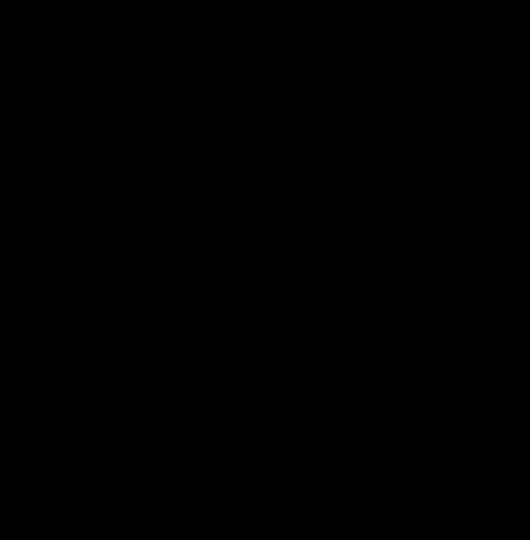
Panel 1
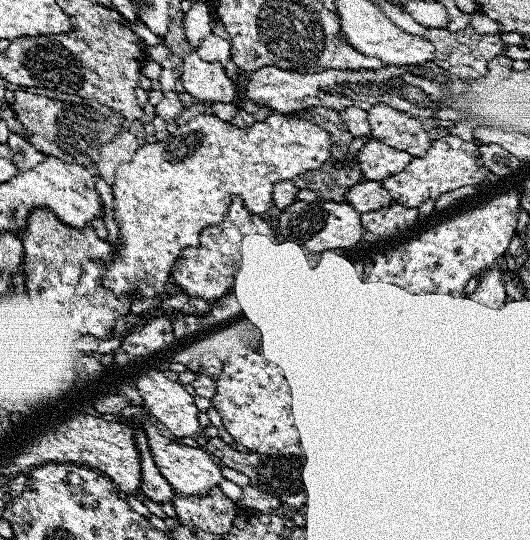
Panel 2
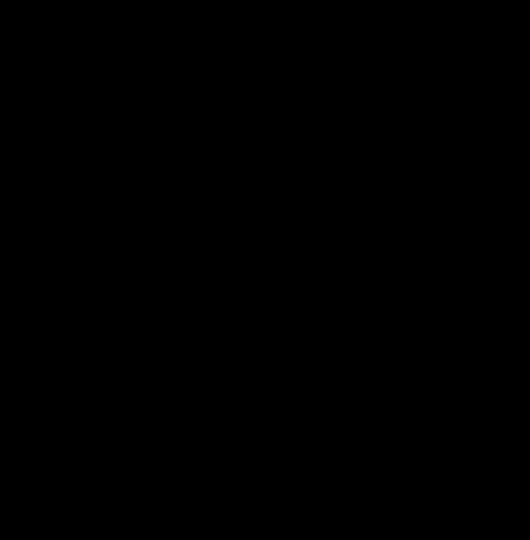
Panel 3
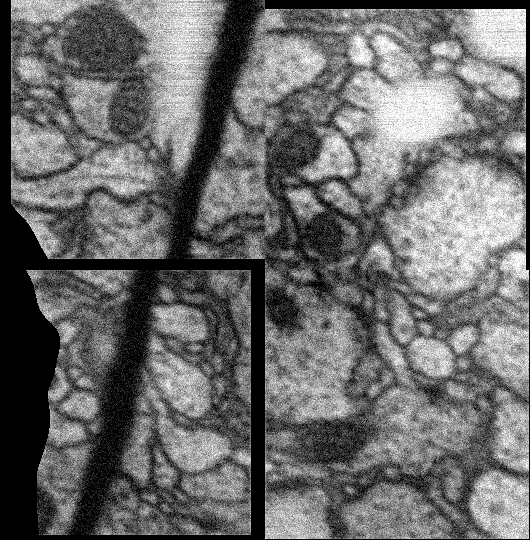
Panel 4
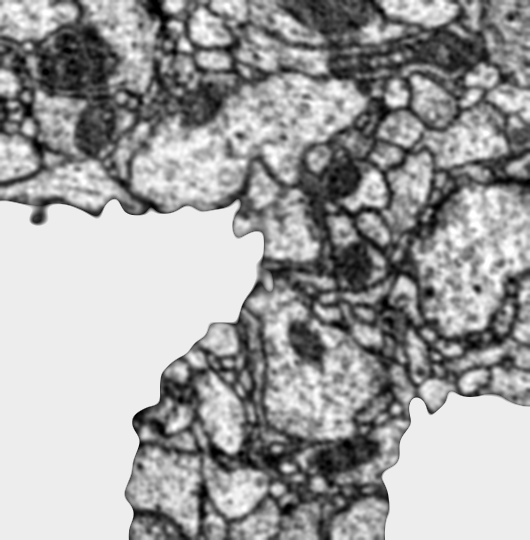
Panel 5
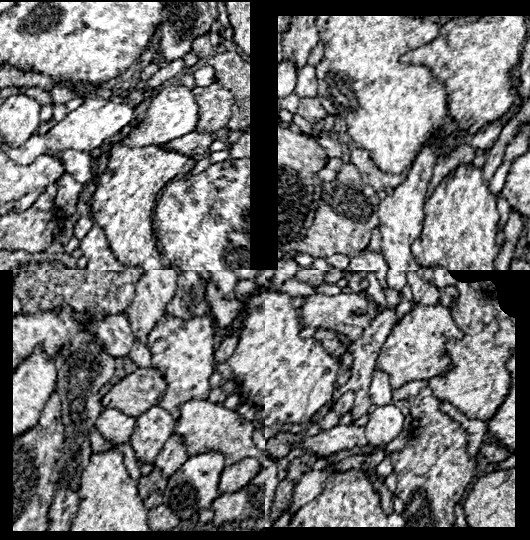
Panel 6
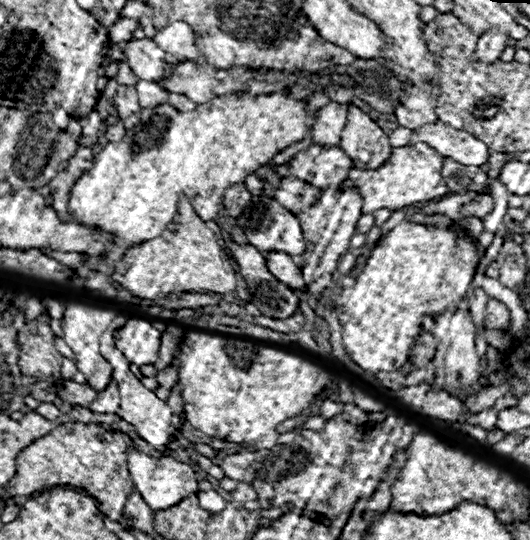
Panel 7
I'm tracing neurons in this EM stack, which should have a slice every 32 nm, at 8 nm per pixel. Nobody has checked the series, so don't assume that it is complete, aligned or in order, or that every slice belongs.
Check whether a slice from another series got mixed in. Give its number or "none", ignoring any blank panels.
none

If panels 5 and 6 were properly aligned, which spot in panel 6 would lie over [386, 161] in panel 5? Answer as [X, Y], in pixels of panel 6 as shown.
[180, 451]

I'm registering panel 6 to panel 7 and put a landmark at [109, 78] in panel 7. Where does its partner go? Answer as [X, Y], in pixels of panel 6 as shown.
[291, 120]

